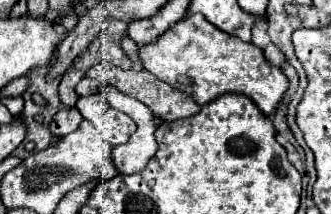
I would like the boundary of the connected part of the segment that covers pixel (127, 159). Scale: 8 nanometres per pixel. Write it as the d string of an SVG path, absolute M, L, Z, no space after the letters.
M105 86L101 91L111 108L129 114L137 122L137 132L129 138L129 142L123 146L113 146L113 166L119 174L141 172L157 150L157 142L153 138L153 132L157 130L155 118L149 110L145 110L145 106L141 106L141 102L121 94L115 87Z

